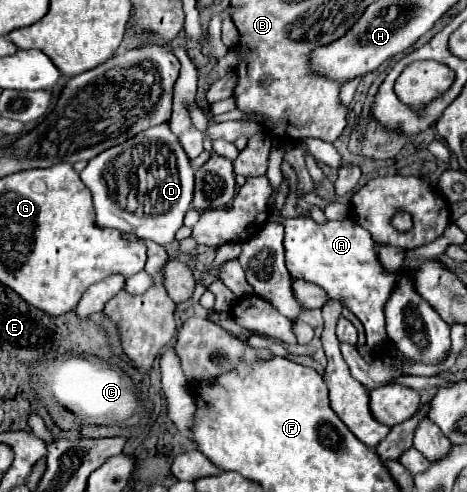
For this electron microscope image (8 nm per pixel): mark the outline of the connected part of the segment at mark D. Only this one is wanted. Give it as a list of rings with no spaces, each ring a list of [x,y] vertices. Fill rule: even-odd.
[[[158,125],[128,139],[124,145],[110,147],[98,157],[90,159],[86,169],[80,173],[80,177],[84,185],[92,191],[98,225],[118,229],[124,233],[134,233],[140,239],[150,239],[160,245],[168,245],[174,241],[174,235],[182,227],[182,219],[192,205],[192,191],[194,191],[192,173],[194,171],[190,167],[190,161],[184,149],[180,147],[176,135],[170,131],[168,125]],[[136,157],[148,157],[150,195],[146,193],[144,199],[140,195],[138,209],[126,211],[126,197],[134,191],[132,187],[128,191],[118,191],[118,189],[114,191],[114,171],[134,171],[134,175],[138,177]]]

